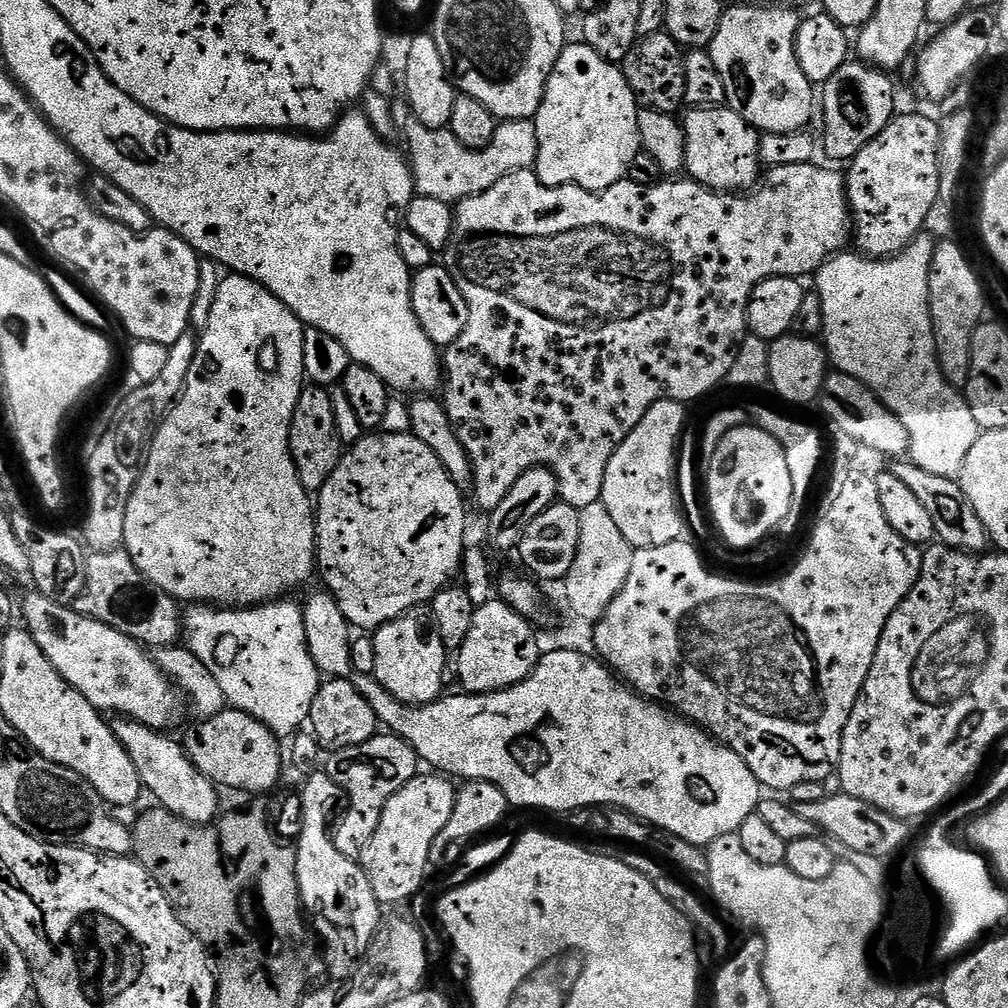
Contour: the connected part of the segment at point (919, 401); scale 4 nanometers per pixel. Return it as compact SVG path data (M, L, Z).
M924 230L895 256L869 258L845 250L826 261L815 273L814 292L820 298L820 313L824 319L822 343L829 361L839 371L859 378L900 419L902 426L906 426L911 463L926 470L926 474L956 478L982 430L978 422L974 422L967 399L940 372L936 336L932 332L932 308L928 305L928 267L936 245L937 241Z

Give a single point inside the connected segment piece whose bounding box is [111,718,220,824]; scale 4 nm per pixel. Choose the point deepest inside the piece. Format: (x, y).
(165, 771)

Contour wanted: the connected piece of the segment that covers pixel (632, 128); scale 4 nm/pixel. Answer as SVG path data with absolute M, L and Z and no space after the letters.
M569 43L550 74L542 106L534 117L538 130L538 158L534 165L536 177L548 188L573 184L575 188L585 188L588 192L604 192L620 183L628 175L630 162L634 162L642 150L638 134L639 113L640 108L623 71L609 60L603 60L589 44Z

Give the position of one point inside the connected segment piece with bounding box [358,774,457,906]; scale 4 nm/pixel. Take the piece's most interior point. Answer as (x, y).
(395, 861)

